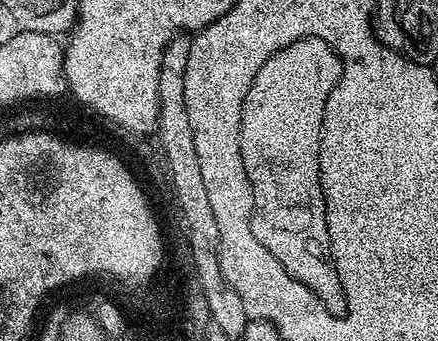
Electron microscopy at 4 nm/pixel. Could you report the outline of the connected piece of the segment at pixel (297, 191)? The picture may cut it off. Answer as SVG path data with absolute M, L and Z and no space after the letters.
M309 36L299 42L282 43L281 48L273 49L265 61L258 65L257 73L254 73L246 88L246 95L241 100L238 139L235 142L241 188L248 191L247 223L250 236L260 248L264 248L266 254L273 255L275 262L282 267L285 276L293 280L295 286L306 289L316 311L318 308L328 317L328 321L335 324L339 319L346 319L350 309L343 302L343 296L339 296L339 280L327 248L327 208L323 202L323 176L319 174L317 130L321 120L321 108L325 104L333 80L337 80L337 74L337 53L327 50L322 39Z

